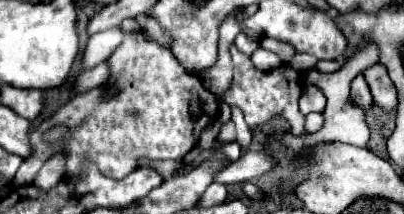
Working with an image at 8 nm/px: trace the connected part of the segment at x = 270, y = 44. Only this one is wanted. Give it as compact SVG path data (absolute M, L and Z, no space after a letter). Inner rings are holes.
M263 37L259 43L261 43L261 47L263 47L263 49L277 53L277 57L279 57L283 63L287 63L287 61L293 57L293 53L295 53L287 43L275 41L275 39L271 39L271 37ZM285 51L287 51L287 53L285 53ZM285 55L287 55L287 57L285 57Z

